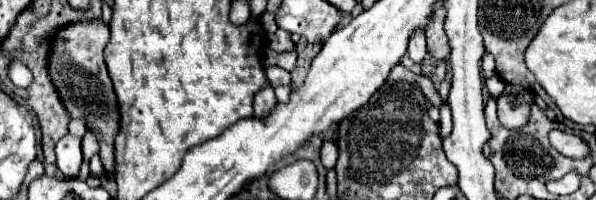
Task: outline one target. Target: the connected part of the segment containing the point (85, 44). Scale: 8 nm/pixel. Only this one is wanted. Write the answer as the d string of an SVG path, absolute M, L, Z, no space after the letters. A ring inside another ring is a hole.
M85 21L85 23L71 23L57 33L53 41L51 59L49 59L49 75L61 95L61 101L71 117L81 117L89 129L99 139L99 157L103 167L113 175L113 161L115 161L115 135L119 127L119 111L117 111L117 97L107 73L107 65L103 61L103 49L109 43L109 27L103 21Z

